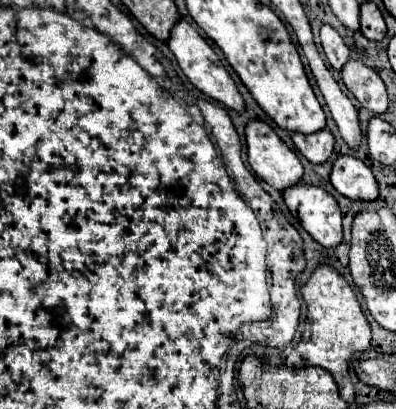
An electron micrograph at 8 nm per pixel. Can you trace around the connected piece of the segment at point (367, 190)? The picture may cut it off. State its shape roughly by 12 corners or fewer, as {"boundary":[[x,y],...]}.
{"boundary":[[350,154],[336,158],[330,182],[352,200],[374,200],[372,170]]}

